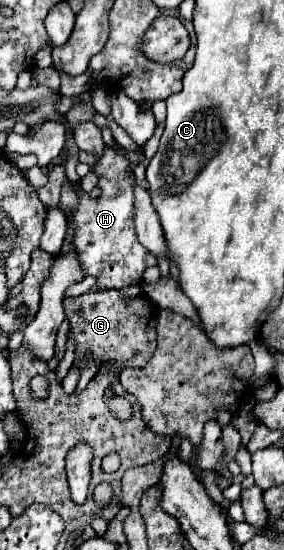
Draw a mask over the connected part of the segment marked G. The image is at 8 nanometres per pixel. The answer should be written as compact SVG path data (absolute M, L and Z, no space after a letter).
M116 289L88 291L74 299L66 297L64 311L70 323L68 339L74 341L74 365L78 365L78 361L82 361L88 353L82 367L78 367L80 371L86 371L92 363L98 363L98 367L110 365L114 373L128 367L144 367L156 351L158 311L154 311L154 305L144 295L128 299Z

